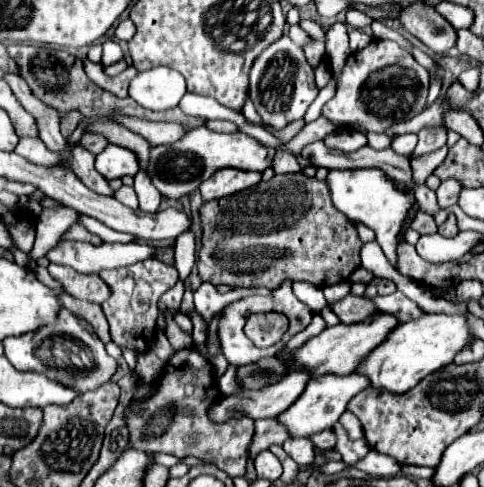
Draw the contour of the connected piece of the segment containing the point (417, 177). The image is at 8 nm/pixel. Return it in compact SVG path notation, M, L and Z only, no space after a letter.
M448 146L436 150L436 152L430 152L426 156L416 156L414 160L410 160L412 164L412 180L418 184L424 184L426 178L436 170L436 166L440 166L440 162L446 158L446 152L448 152Z

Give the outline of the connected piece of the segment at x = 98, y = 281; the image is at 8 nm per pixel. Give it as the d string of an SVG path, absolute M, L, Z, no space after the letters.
M50 264L48 272L52 274L54 280L62 284L64 292L70 294L72 298L100 304L110 296L108 286L102 282L102 278L98 278L98 274L78 274L76 270L58 264Z

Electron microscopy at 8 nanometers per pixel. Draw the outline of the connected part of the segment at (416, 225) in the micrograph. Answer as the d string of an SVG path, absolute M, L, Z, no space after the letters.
M418 212L416 218L414 218L414 222L412 222L412 228L414 228L418 234L434 234L438 226L436 226L436 222L434 222L434 218L432 218L430 214Z

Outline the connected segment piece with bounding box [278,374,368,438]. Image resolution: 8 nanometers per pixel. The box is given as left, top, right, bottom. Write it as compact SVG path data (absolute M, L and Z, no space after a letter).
M348 374L348 376L322 376L316 380L310 380L308 386L304 388L304 392L298 396L298 400L294 402L294 406L290 406L290 410L282 412L278 416L278 422L282 426L286 426L290 438L312 438L314 434L332 428L340 414L346 410L346 404L352 396L356 396L358 392L362 392L368 386L366 378L360 374Z

